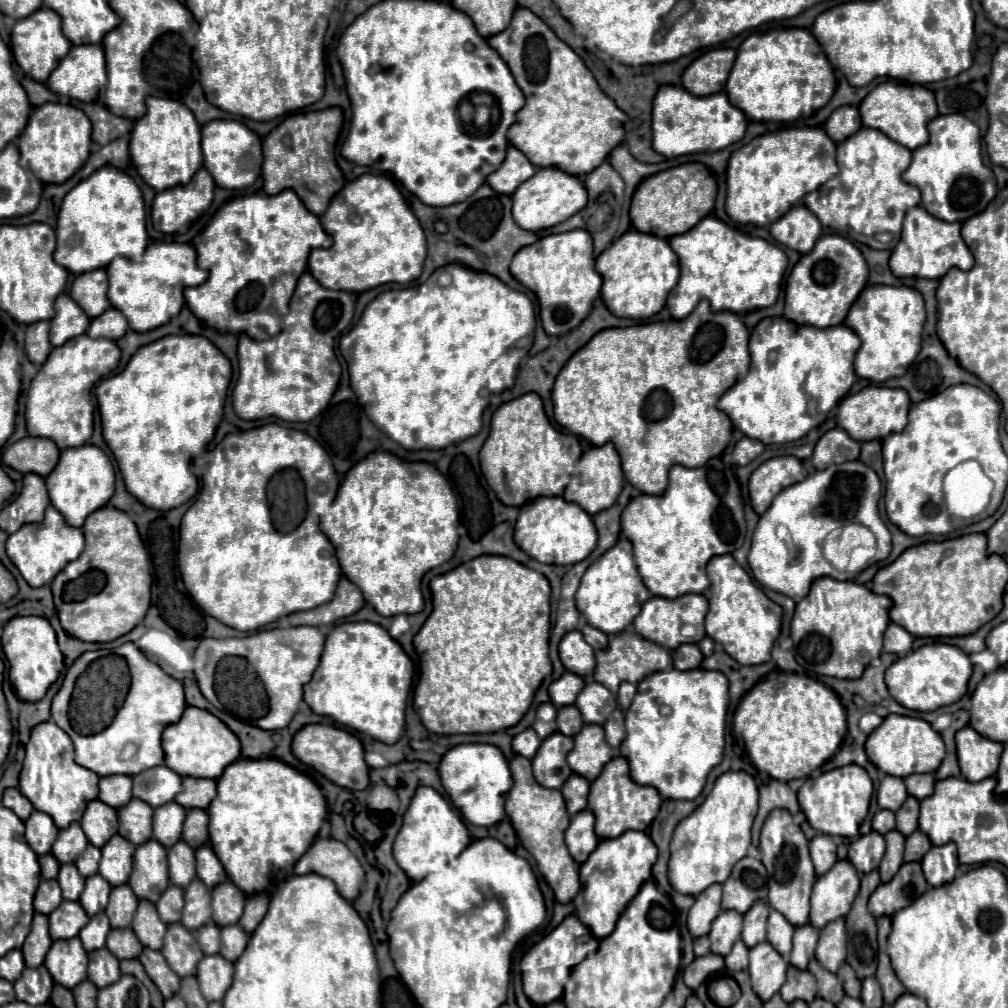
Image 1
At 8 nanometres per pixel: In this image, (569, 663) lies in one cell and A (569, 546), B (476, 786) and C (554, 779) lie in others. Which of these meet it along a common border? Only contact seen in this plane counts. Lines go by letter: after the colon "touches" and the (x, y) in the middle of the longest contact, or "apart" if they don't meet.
A: apart
B: apart
C: apart

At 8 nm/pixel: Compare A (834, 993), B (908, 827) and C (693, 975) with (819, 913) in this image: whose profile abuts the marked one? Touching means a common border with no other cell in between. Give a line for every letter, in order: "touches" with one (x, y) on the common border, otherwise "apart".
A: apart
B: apart
C: apart

